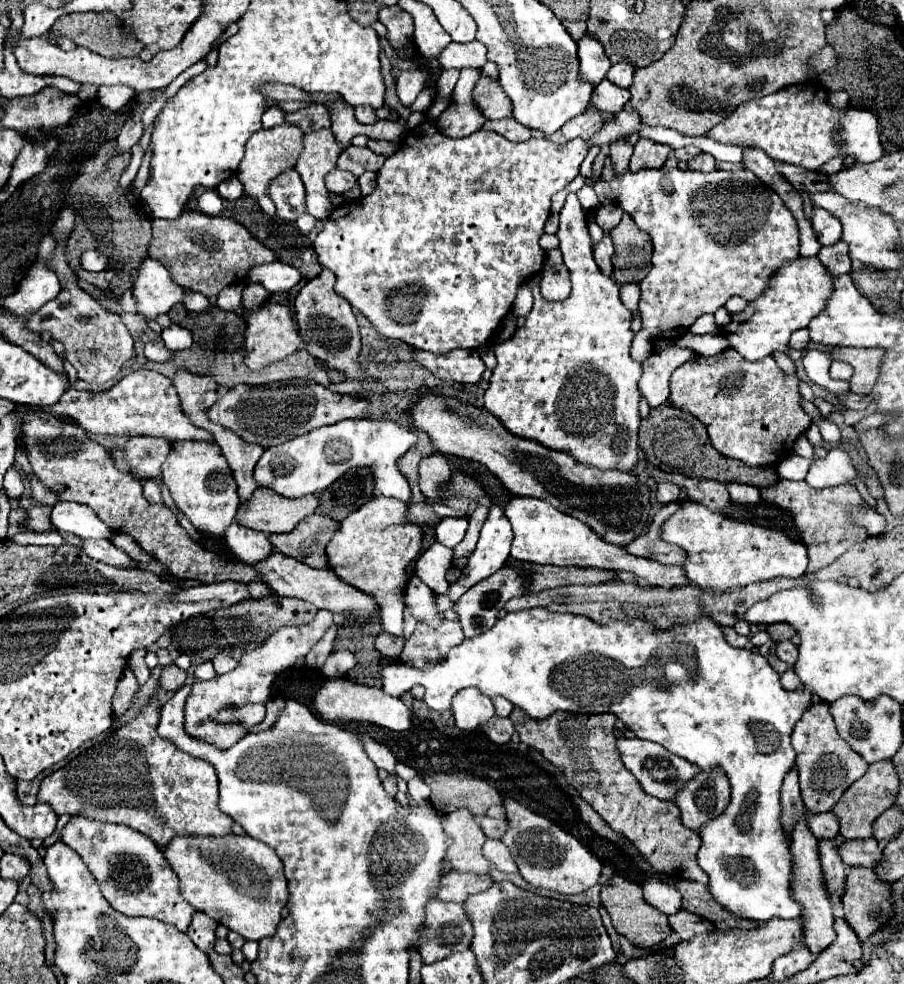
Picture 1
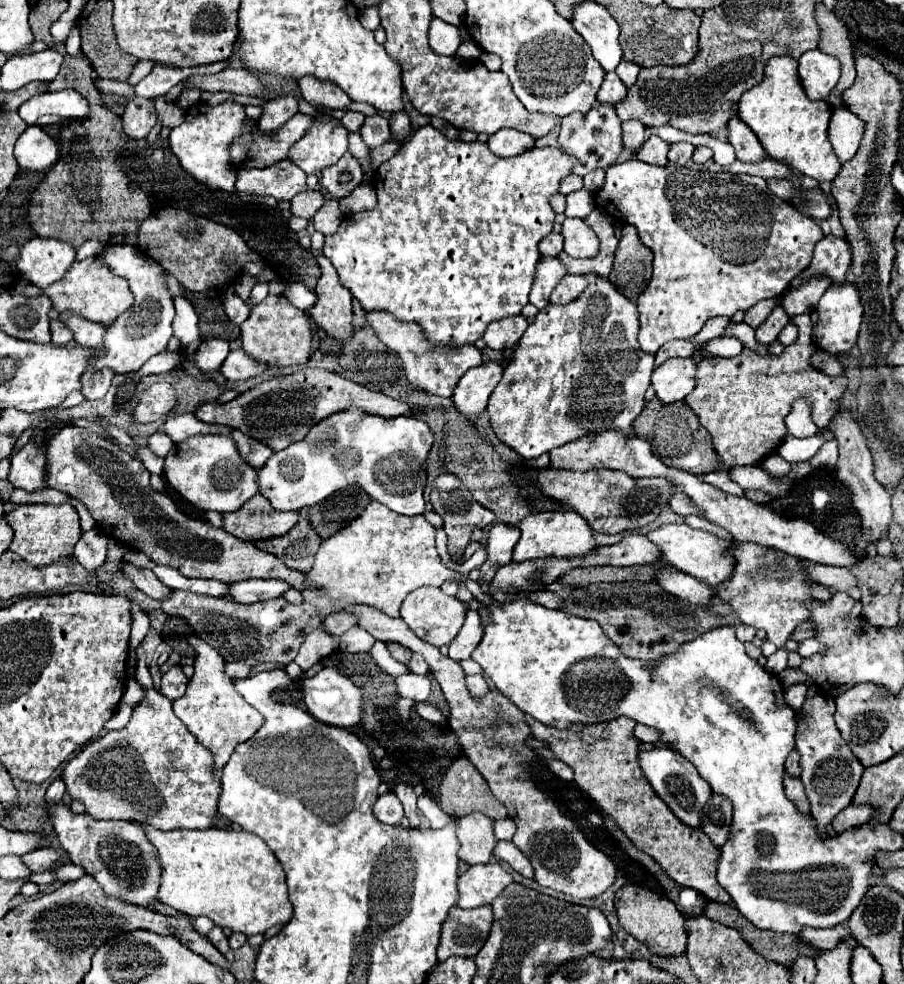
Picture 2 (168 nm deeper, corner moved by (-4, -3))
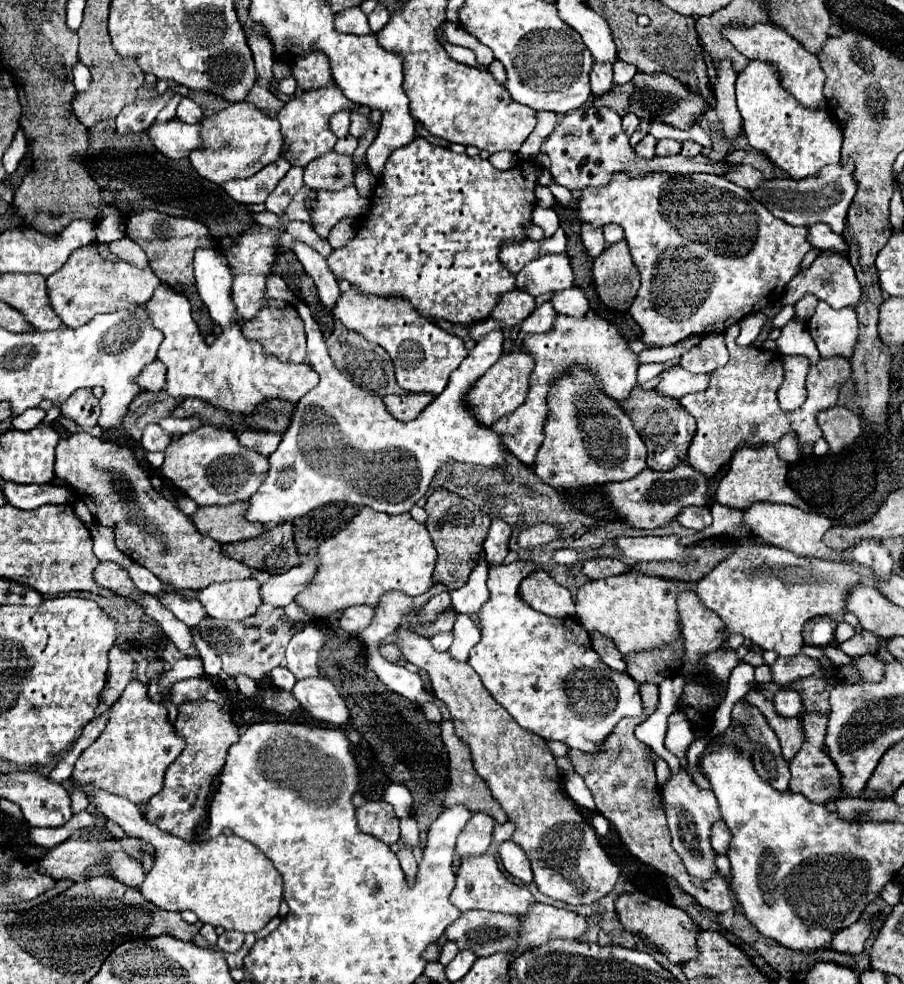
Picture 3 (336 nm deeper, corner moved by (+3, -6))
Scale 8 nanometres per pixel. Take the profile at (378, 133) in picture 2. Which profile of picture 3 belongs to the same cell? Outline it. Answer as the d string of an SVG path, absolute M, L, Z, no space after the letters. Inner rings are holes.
M352 113L352 125L350 125L350 135L354 135L354 137L362 137L366 131L368 131L368 127L370 127L370 123L368 123L368 117L366 115L362 115L362 113Z

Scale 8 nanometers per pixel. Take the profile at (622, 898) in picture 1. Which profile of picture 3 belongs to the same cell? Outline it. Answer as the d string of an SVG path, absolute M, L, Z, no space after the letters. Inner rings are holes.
M622 893L616 899L616 913L626 931L636 933L650 949L664 953L672 963L680 965L696 957L696 935L700 929L686 911L644 893Z

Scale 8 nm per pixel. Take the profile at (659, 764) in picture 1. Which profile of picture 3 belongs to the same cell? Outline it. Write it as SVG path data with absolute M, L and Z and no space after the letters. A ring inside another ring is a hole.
M680 767L678 773L670 771L670 777L660 787L660 793L662 793L664 811L668 817L668 827L672 833L672 847L684 859L686 869L694 877L710 879L712 873L718 869L716 867L716 853L712 851L712 845L710 845L710 827L714 821L720 819L720 811L718 811L718 803L716 803L714 793L698 787L684 767Z

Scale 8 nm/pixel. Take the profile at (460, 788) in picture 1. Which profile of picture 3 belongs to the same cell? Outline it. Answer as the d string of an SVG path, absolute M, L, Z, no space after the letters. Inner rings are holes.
M446 719L442 725L442 741L448 749L448 755L450 755L450 785L446 789L446 799L444 799L444 807L454 807L454 805L464 805L464 807L470 807L472 813L486 813L486 815L492 815L494 821L498 823L504 823L508 821L506 813L502 811L502 807L496 803L496 799L492 799L486 783L482 777L476 775L474 767L472 767L472 759L470 759L470 751L468 747L454 735L454 725Z

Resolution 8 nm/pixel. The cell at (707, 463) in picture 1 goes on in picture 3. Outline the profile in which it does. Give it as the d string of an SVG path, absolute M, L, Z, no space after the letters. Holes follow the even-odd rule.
M634 387L634 391L630 393L622 409L632 419L632 425L636 427L636 431L640 433L642 441L648 447L648 467L650 469L670 471L686 459L692 435L696 433L696 423L694 423L694 417L688 411L684 411L679 400L664 397L654 389L644 391L640 387Z

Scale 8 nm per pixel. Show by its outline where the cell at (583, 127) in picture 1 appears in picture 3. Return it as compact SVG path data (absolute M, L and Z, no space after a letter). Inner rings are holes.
M580 107L568 113L562 123L554 129L554 133L546 139L546 153L550 157L550 173L554 175L556 183L566 189L584 189L586 185L606 185L614 171L626 171L630 175L646 175L654 171L668 171L668 173L712 173L712 175L726 175L728 171L740 167L728 161L714 161L704 155L684 157L684 155L670 155L670 157L654 157L650 161L638 157L628 143L626 133L622 131L622 119L608 107Z

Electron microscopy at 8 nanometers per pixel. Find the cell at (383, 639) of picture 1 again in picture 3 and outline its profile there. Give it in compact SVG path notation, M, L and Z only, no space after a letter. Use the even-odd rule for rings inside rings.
M386 643L386 645L382 645L382 647L380 647L380 653L382 653L384 659L388 659L388 661L392 661L392 663L400 663L400 665L406 663L402 651L400 651L394 643Z

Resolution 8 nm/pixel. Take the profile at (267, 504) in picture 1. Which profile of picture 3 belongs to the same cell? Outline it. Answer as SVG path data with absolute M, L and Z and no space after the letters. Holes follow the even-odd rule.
M236 501L222 507L198 507L192 521L202 535L208 535L220 543L244 541L264 533L262 523L244 519L246 509L248 501Z

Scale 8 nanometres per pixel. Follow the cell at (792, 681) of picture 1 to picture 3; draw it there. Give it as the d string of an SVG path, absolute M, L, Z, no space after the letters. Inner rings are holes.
M780 689L774 695L774 707L776 707L778 715L782 715L782 717L796 717L802 713L800 695L792 689Z

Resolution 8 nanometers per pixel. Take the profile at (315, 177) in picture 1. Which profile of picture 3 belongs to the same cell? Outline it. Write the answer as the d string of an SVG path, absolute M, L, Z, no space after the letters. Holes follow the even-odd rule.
M324 87L324 89L312 89L304 91L300 97L288 101L284 109L278 113L278 121L282 125L284 135L284 159L290 161L292 167L306 167L312 159L318 159L324 153L330 153L336 143L336 135L332 135L332 129L328 127L330 117L338 111L352 111L352 101L348 101L338 87Z

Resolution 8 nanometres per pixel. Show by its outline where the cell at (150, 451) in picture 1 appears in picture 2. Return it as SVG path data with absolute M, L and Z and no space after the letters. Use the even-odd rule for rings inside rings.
M155 432L153 436L149 436L149 442L147 442L147 446L157 454L157 456L167 456L167 452L171 450L171 446L173 446L173 442L171 442L171 438L165 434L165 432Z

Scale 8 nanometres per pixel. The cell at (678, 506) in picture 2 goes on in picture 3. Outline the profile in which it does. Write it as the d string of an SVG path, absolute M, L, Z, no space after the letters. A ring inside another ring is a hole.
M686 507L684 511L680 511L676 521L680 525L684 525L684 527L700 531L700 529L704 529L704 527L708 527L712 523L710 507Z

